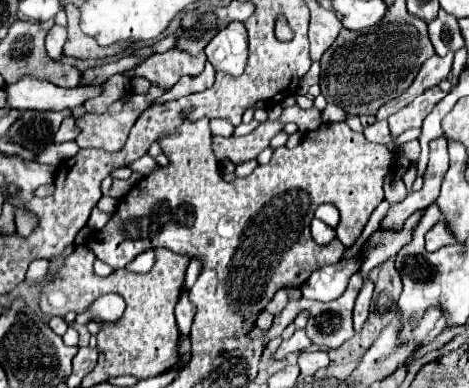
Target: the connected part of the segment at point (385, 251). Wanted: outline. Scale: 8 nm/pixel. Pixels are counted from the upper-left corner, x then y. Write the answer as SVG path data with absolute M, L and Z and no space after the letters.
M415 212L407 222L405 228L401 232L375 232L369 236L369 240L363 244L365 246L365 264L361 264L361 274L367 276L371 268L379 266L381 262L389 260L391 256L395 256L407 242L409 236L413 234L413 228L417 226L417 222L421 220L421 214Z

